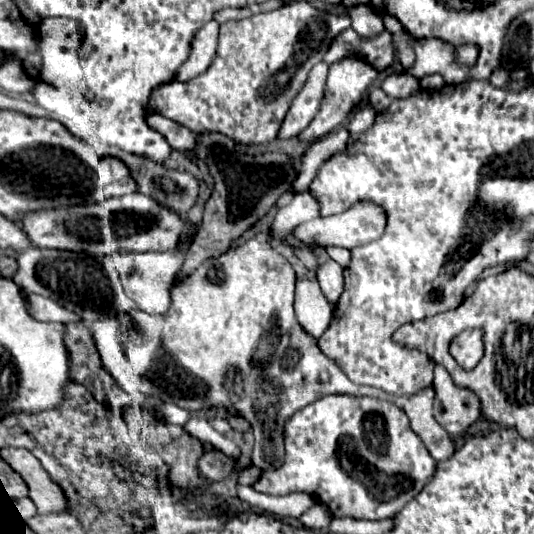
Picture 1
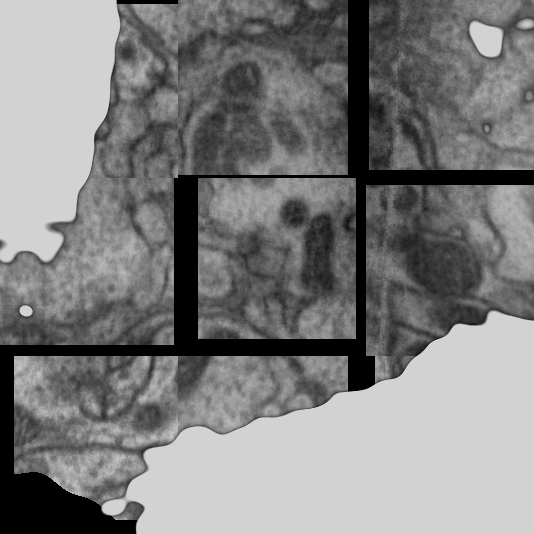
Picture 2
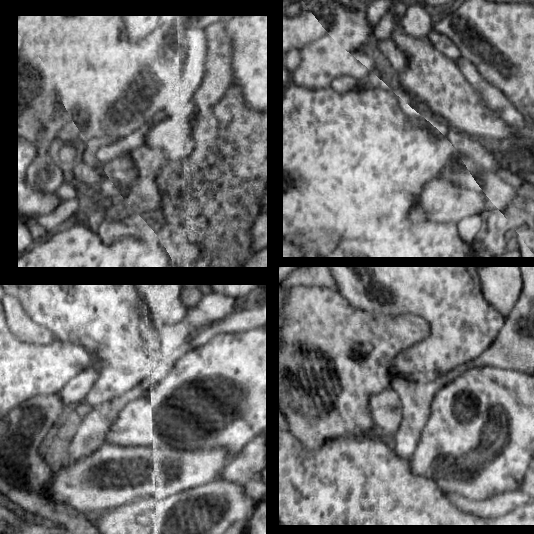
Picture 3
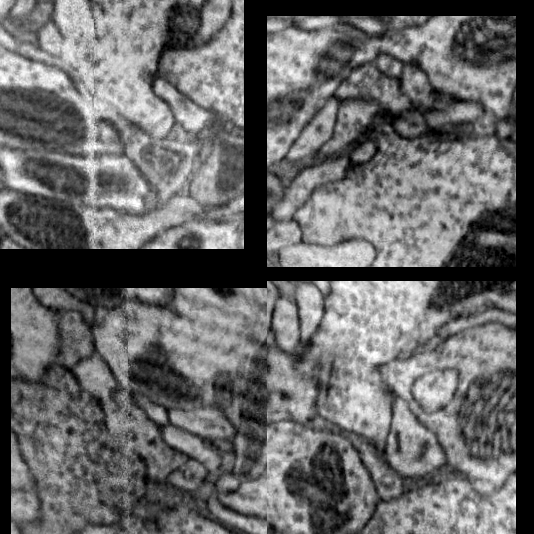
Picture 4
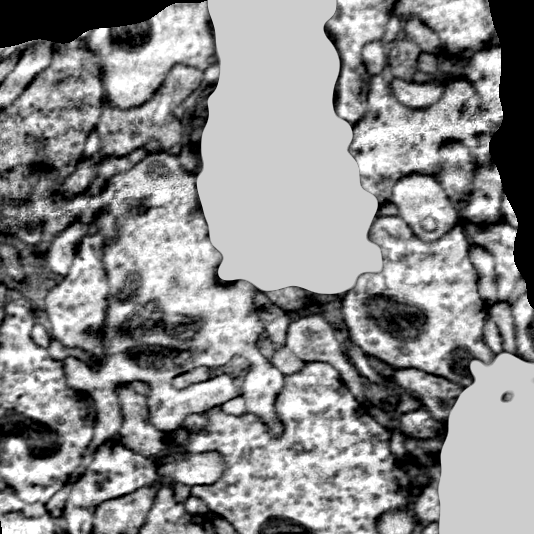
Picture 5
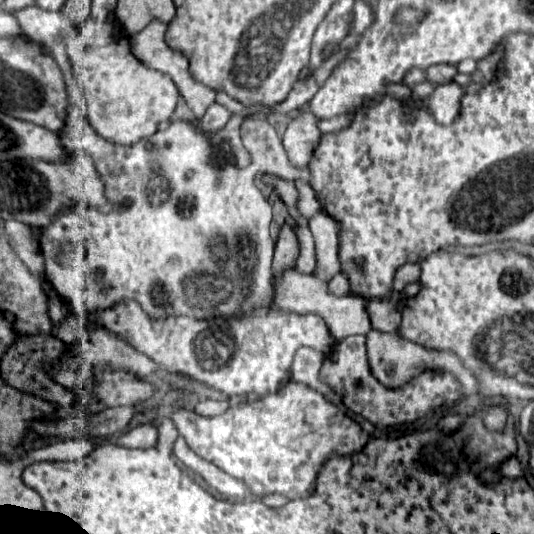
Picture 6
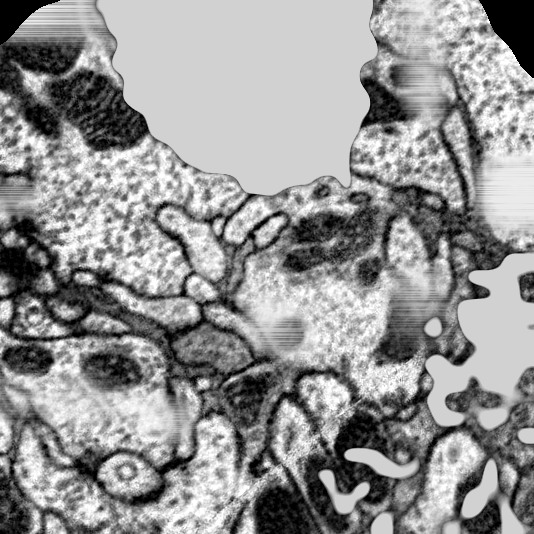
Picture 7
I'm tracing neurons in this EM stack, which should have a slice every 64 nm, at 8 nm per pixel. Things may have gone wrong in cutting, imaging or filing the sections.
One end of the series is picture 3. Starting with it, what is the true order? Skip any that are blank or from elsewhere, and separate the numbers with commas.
3, 1, 4, 7, 5, 2, 6

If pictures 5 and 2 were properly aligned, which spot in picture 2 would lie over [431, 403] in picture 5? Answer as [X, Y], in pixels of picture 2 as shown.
[112, 376]

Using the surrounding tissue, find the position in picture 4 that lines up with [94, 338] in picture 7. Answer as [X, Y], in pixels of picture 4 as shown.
[311, 122]

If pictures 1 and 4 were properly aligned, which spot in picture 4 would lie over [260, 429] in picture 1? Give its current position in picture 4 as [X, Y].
[244, 446]

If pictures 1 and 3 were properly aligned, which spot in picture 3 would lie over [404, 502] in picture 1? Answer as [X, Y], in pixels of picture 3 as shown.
[451, 488]

